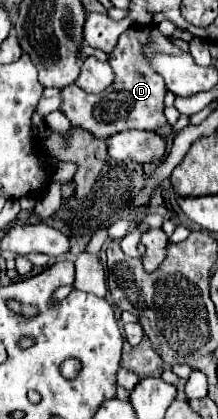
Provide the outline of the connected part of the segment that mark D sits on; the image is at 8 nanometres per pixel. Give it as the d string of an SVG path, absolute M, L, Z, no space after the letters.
M131 27L121 33L115 49L109 55L109 65L115 73L115 81L111 87L107 87L107 91L99 95L87 95L85 91L75 89L75 85L69 85L61 91L61 111L67 115L71 125L83 127L99 139L109 139L111 135L127 129L159 131L167 125L167 119L163 115L163 99L167 93L163 77L155 75L155 71L147 67L147 59L143 59L143 43L147 43L147 31L151 31L151 27Z

